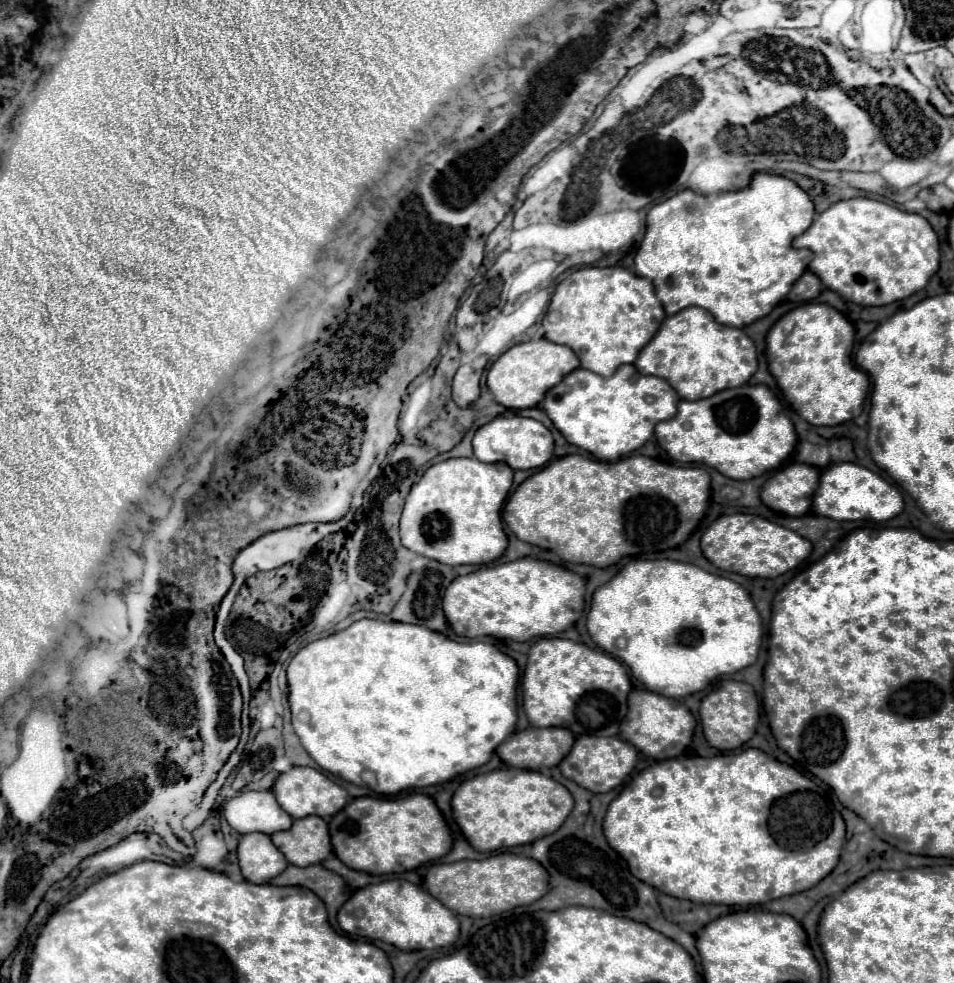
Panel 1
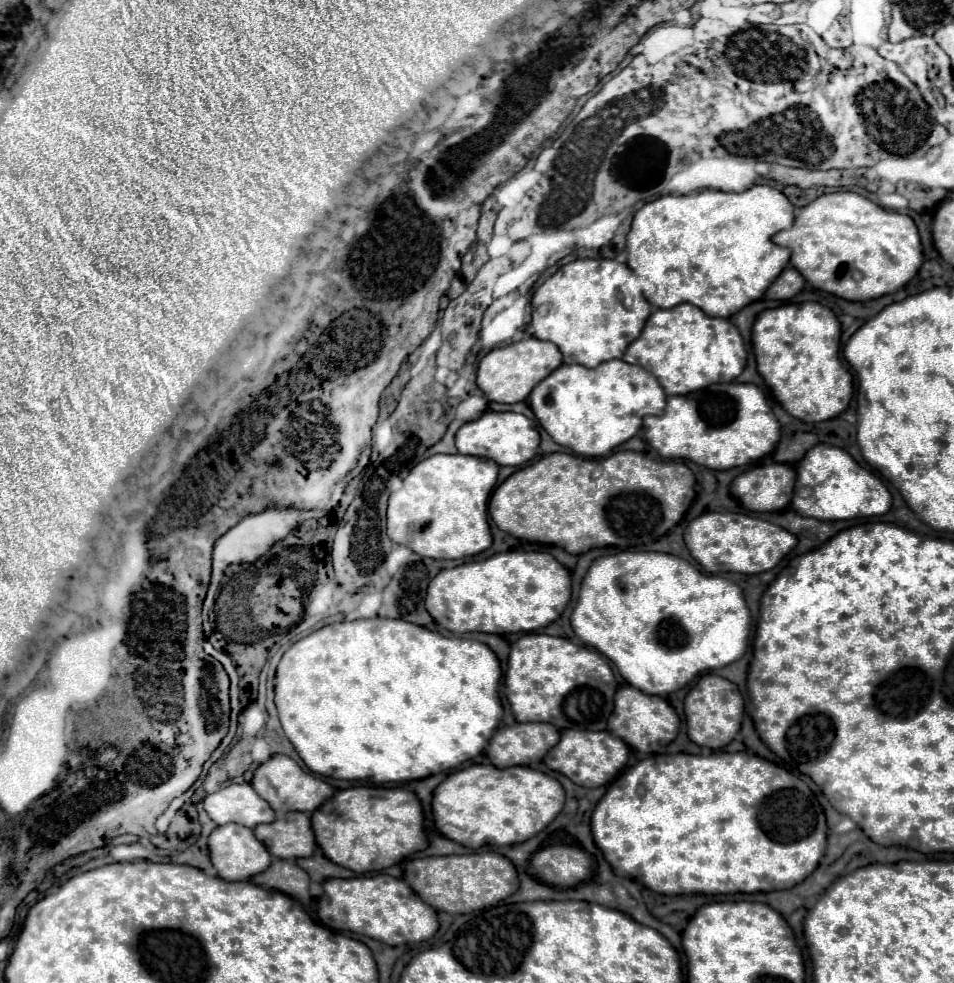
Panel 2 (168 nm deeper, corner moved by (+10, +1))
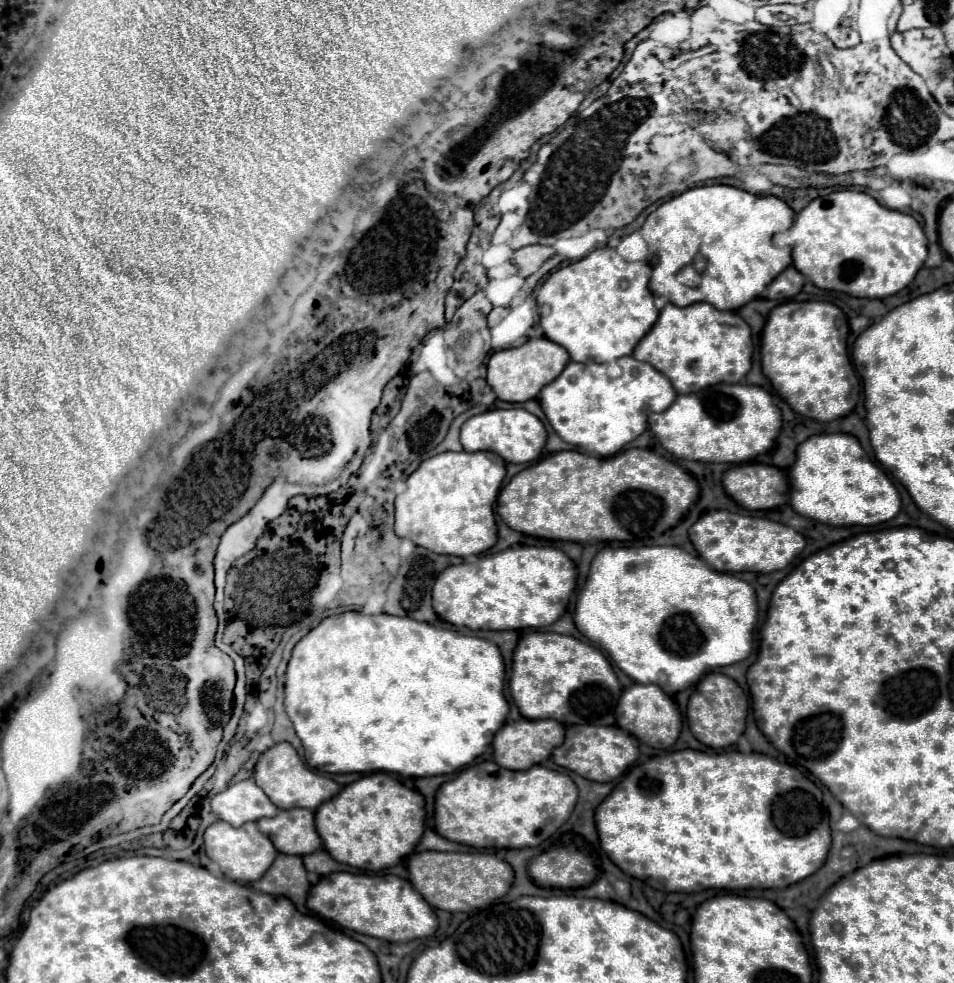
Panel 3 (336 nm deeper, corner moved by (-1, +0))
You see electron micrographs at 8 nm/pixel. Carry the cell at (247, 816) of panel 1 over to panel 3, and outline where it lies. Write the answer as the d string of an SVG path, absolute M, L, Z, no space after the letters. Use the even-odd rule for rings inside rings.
M254 780L236 782L224 792L216 794L212 798L212 810L220 820L232 826L258 822L260 818L272 818L278 814L278 808Z

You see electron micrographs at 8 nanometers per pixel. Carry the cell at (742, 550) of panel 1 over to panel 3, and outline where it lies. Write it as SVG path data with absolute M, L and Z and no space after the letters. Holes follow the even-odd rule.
M726 510L704 514L690 530L690 540L698 554L718 572L774 572L786 568L806 544L794 528L766 517L742 516Z

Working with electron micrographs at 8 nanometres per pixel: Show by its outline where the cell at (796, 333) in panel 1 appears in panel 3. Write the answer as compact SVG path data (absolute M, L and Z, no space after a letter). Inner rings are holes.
M784 302L770 312L762 332L762 372L794 412L830 422L854 410L860 382L848 358L846 336L846 314L830 302Z

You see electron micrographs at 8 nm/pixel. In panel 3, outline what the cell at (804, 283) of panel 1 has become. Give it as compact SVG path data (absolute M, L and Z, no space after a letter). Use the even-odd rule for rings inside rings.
M790 266L790 268L786 268L786 270L766 288L764 296L770 298L770 300L792 298L794 294L798 294L798 292L802 290L802 286L804 286L802 274L800 274L794 266Z

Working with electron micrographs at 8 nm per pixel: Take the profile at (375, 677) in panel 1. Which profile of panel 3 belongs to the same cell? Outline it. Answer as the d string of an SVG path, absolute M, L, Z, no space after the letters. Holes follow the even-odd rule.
M346 612L324 618L294 646L286 670L284 706L302 740L306 762L316 770L330 774L382 770L406 778L438 776L474 762L504 726L508 716L504 676L504 660L494 642L412 618Z

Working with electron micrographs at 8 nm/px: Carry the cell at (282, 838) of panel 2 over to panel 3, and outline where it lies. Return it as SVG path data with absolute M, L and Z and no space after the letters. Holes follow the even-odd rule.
M308 808L280 810L274 818L258 820L258 828L282 854L306 856L322 848L322 840L314 826L314 812Z

